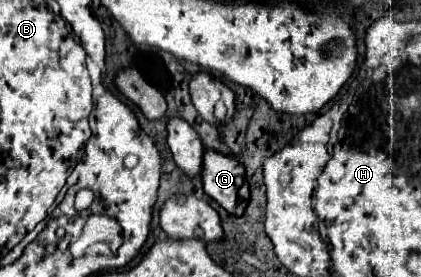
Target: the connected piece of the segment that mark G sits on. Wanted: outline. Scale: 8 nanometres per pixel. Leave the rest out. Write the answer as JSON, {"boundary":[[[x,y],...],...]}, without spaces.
{"boundary":[[[205,152],[201,178],[205,194],[219,202],[219,206],[227,212],[235,212],[237,198],[249,192],[245,168],[233,156],[217,156],[217,152]]]}

